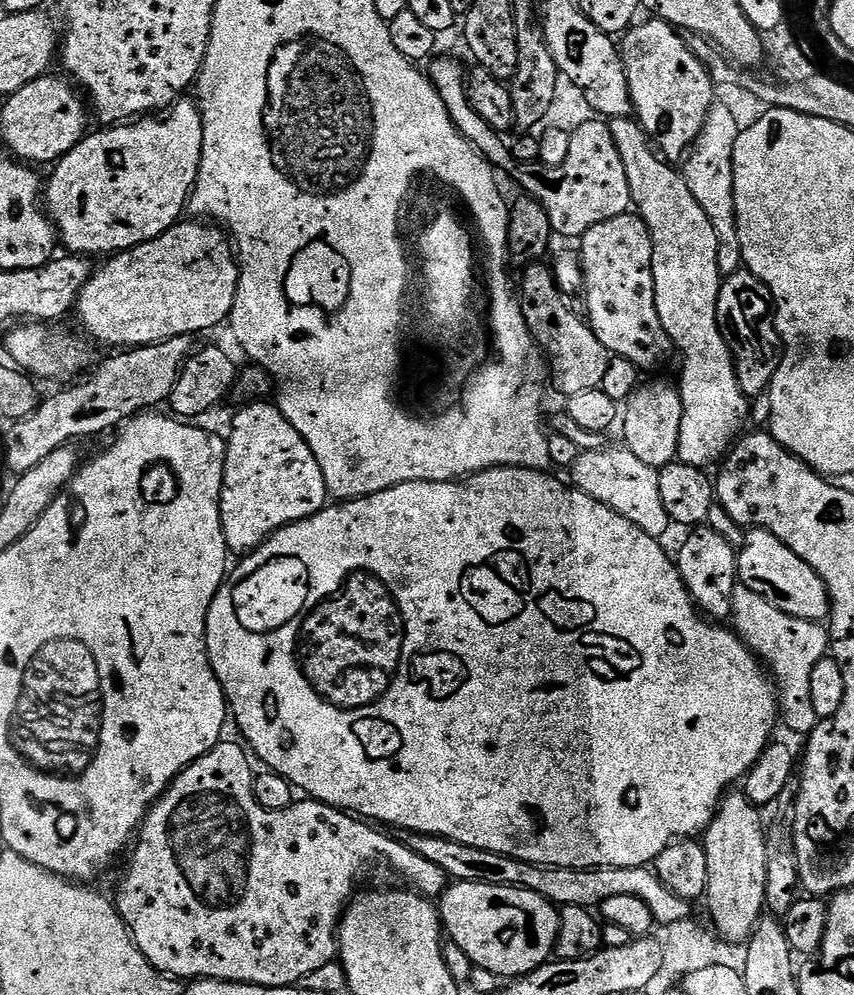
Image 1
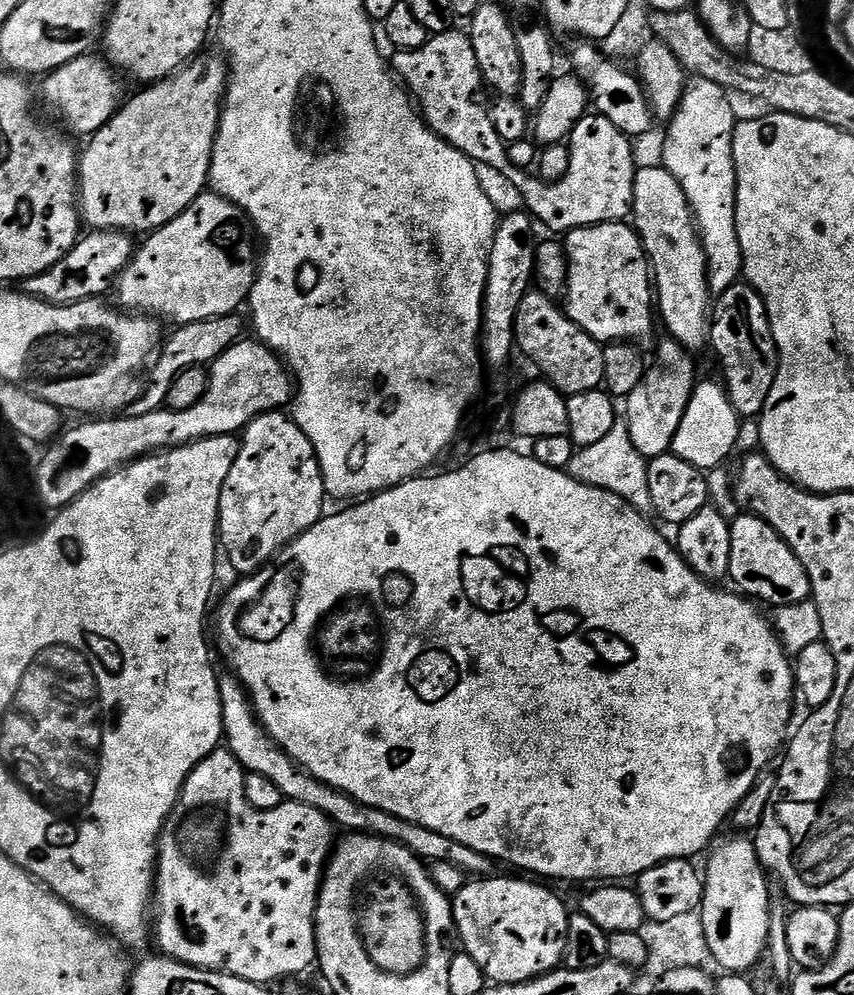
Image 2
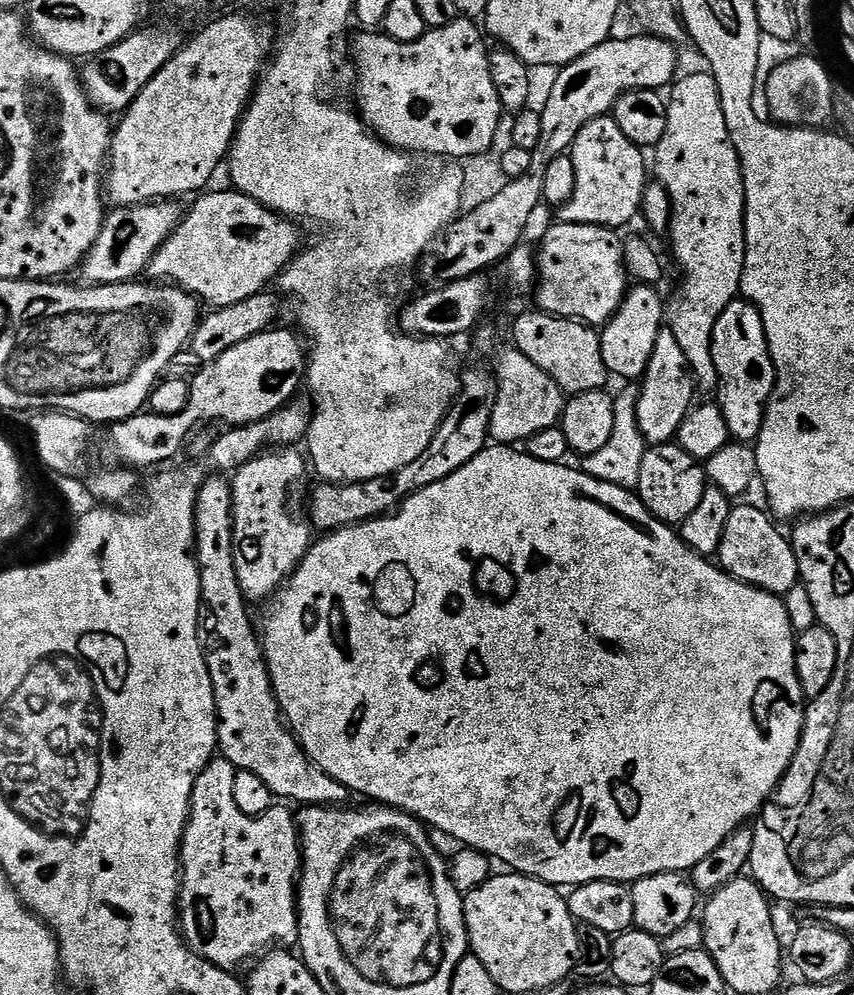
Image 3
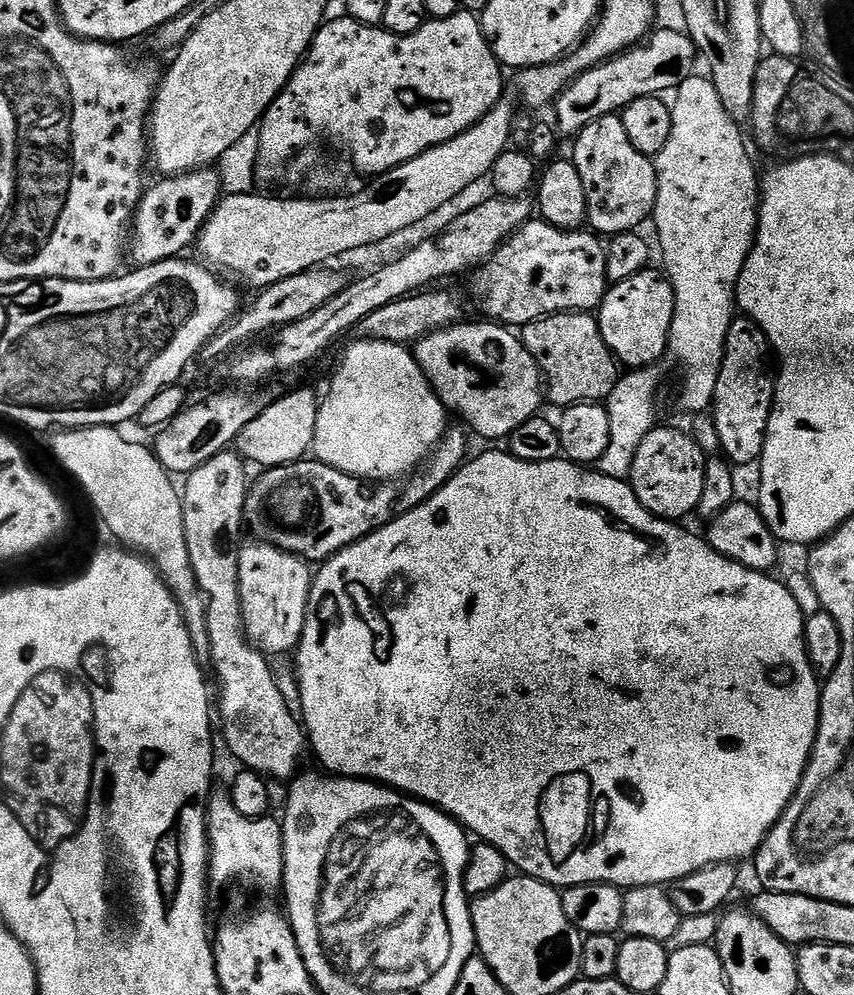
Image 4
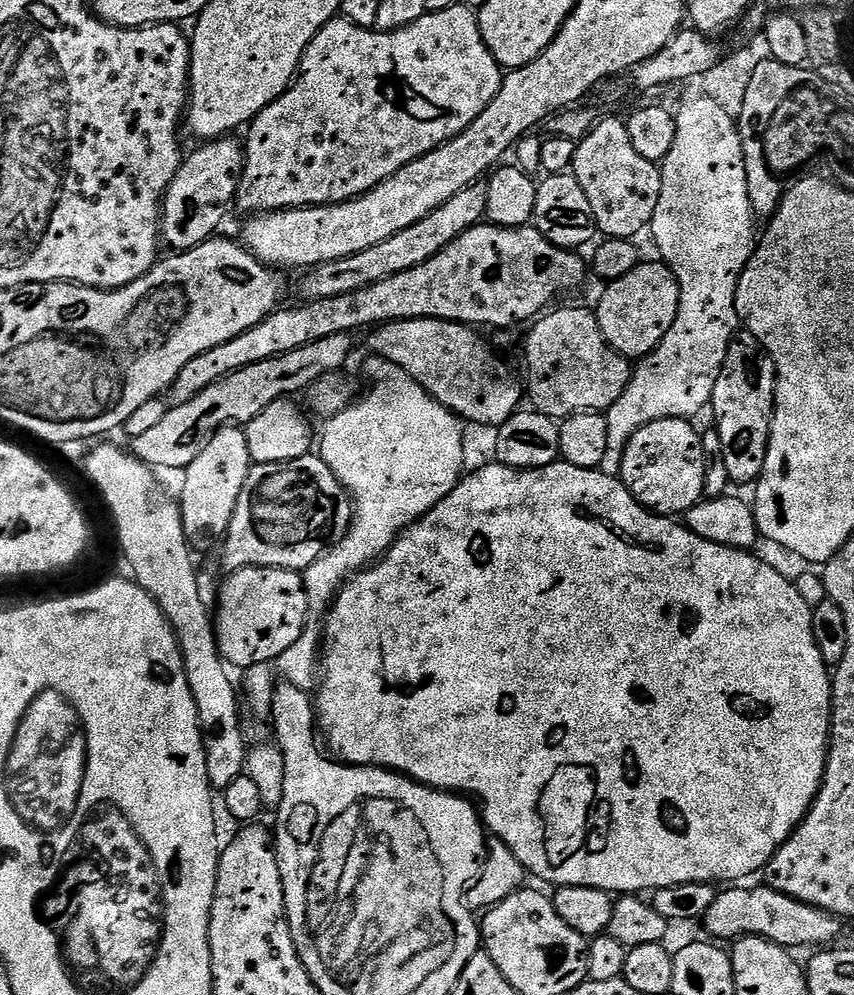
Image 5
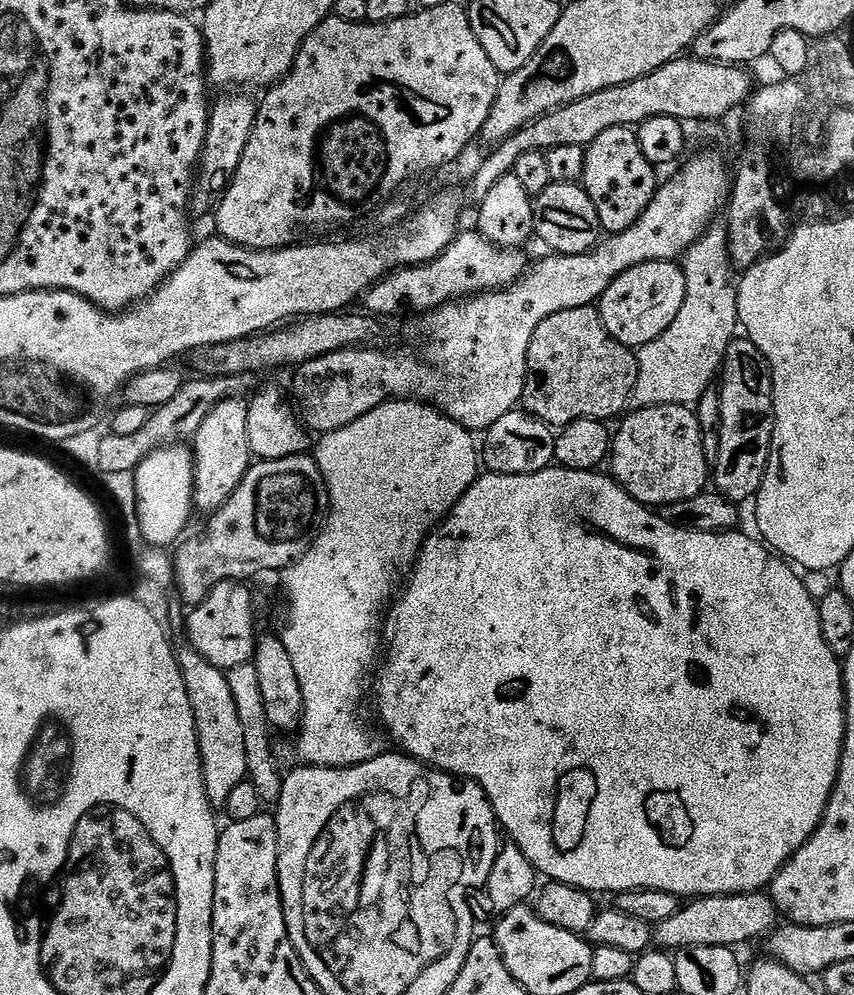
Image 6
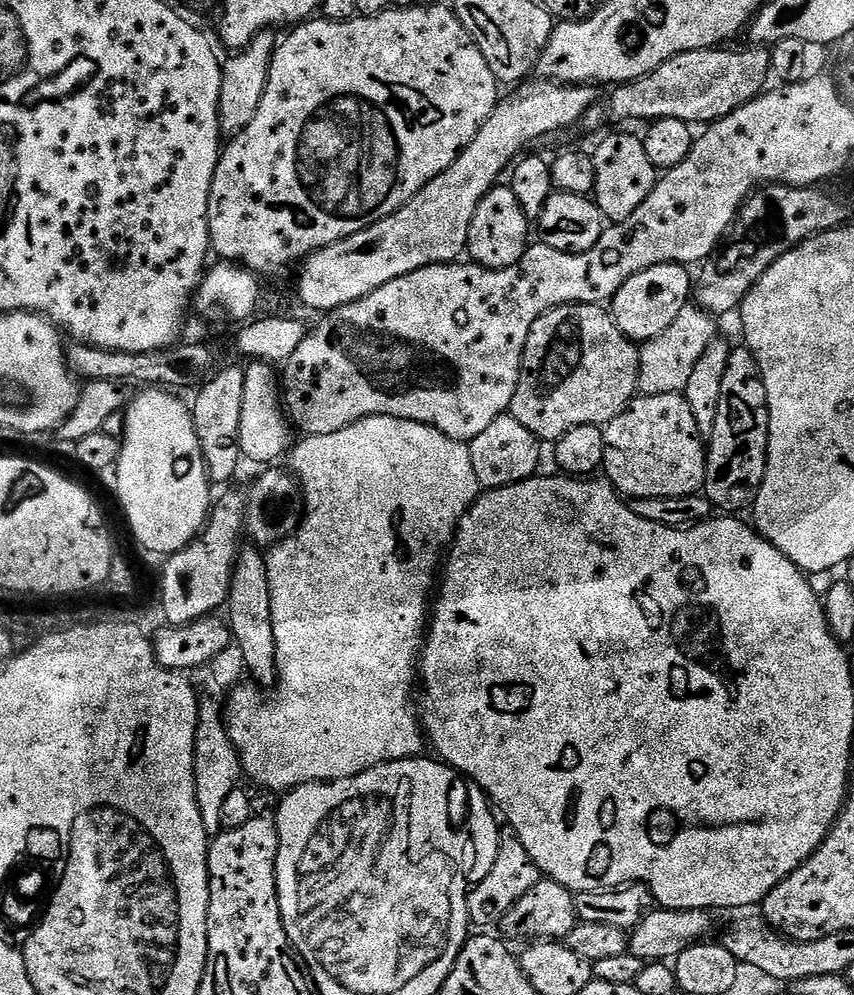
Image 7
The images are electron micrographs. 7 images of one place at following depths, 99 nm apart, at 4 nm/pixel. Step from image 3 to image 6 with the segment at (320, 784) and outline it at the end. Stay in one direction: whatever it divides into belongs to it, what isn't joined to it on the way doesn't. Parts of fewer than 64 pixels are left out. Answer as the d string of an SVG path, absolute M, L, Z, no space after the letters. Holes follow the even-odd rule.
M233 398L233 399L225 399L220 402L212 410L210 410L210 414L206 415L206 420L202 422L201 428L196 432L194 437L194 455L195 455L195 484L193 486L193 502L197 509L200 508L205 514L211 514L217 512L218 509L222 507L222 505L228 501L230 498L230 494L234 494L234 490L238 490L238 486L242 482L242 478L248 473L249 468L252 467L254 463L254 457L252 457L252 436L248 433L248 420L250 421L250 408L246 403L245 405L242 402L243 399Z

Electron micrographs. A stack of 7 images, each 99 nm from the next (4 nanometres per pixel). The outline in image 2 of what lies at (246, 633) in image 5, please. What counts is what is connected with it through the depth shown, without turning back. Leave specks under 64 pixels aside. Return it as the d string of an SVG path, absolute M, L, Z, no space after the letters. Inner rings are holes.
M283 411L267 412L254 418L244 427L239 437L240 450L238 458L234 458L234 466L230 466L230 474L226 474L226 482L220 495L220 526L218 544L228 555L236 574L251 574L271 564L276 553L292 543L310 526L314 526L325 515L324 479L318 458L314 454L314 446L310 446L310 438L302 434L295 419Z

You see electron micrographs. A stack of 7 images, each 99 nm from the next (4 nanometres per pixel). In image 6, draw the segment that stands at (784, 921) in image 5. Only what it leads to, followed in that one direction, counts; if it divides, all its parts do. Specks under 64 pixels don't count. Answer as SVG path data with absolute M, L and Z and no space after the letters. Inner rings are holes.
M763 891L740 892L737 896L702 896L685 903L674 918L655 925L654 940L661 949L679 950L690 946L722 946L735 949L736 944L767 937L777 927L778 913L771 895Z

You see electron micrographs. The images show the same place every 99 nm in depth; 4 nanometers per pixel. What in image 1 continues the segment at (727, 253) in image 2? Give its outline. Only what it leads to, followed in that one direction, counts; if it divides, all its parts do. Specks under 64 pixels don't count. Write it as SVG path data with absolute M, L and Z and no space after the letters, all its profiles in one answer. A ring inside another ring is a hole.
M721 102L714 103L687 157L688 165L682 168L683 178L690 186L690 194L698 198L698 206L706 210L714 226L714 234L718 234L718 266L721 277L733 276L735 272L741 271L744 262L738 242L736 207L734 206L734 162L732 161L734 142L738 142L741 131L742 124L736 121L735 114Z

